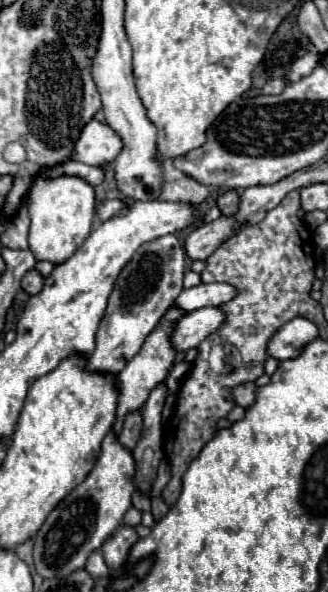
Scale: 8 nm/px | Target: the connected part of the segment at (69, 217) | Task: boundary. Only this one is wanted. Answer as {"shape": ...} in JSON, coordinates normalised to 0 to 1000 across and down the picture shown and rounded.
{"shape":[[[186,297],[162,304],[113,301],[88,321],[88,422],[113,439],[143,439],[162,449],[198,443],[253,412],[277,392],[290,365],[290,328],[284,314],[229,297]]]}

